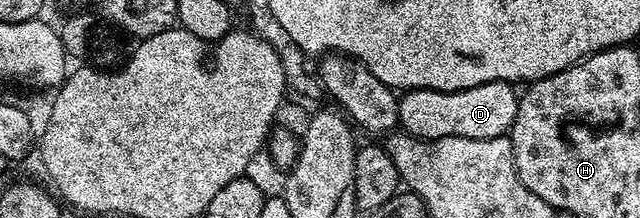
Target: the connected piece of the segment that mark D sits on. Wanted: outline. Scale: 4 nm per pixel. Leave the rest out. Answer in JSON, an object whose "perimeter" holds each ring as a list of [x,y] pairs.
{"perimeter":[[[489,81],[476,88],[454,90],[451,93],[437,89],[408,90],[399,98],[399,126],[404,133],[423,141],[451,135],[465,136],[467,139],[504,137],[516,118],[518,95],[514,85],[505,81]]]}

